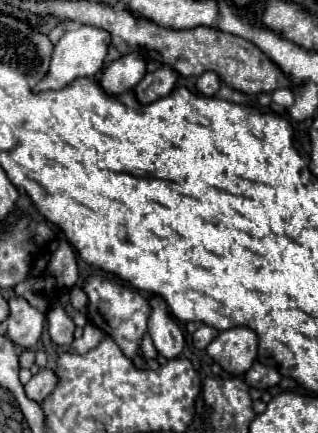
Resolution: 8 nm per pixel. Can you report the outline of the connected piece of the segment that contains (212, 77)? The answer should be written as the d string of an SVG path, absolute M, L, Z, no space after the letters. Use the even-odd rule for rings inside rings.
M204 72L202 76L198 76L196 80L196 90L204 96L214 96L218 92L218 86L220 86L220 80L214 72Z

